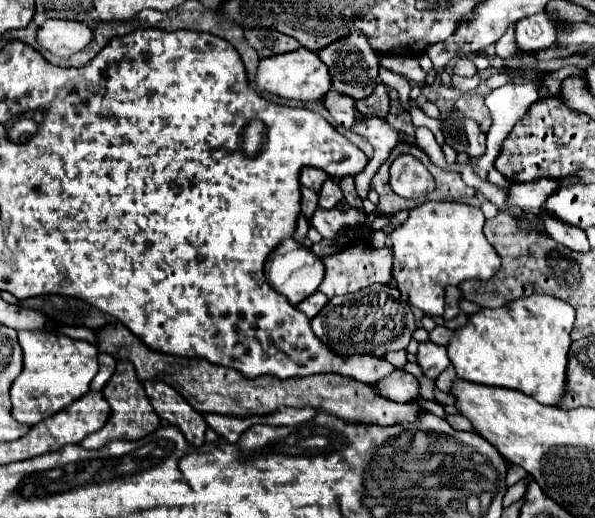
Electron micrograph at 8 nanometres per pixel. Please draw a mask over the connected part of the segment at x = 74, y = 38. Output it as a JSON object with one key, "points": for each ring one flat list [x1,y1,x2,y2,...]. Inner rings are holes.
{"points":[[47,19,37,31,37,43,57,55,71,57,81,51,91,41,91,29,85,23,63,21,63,19]]}

